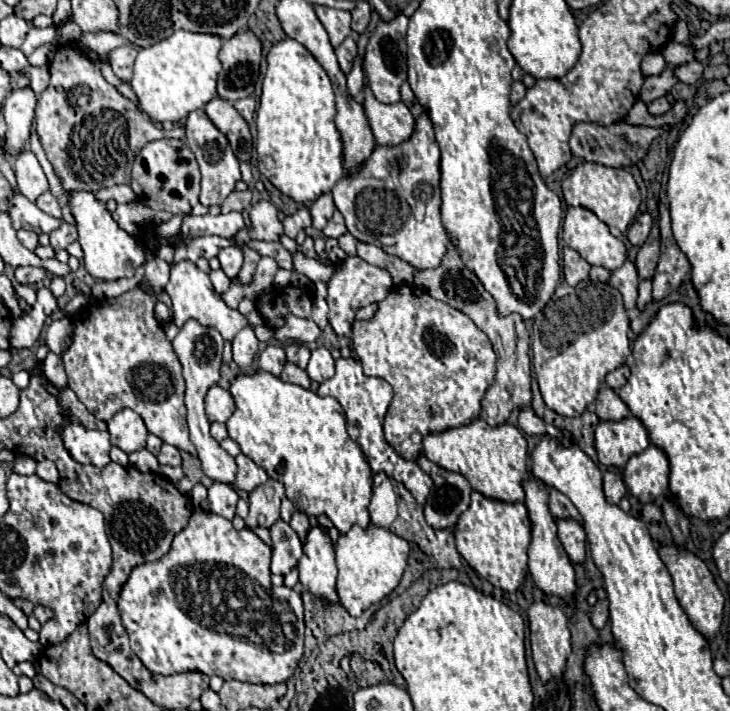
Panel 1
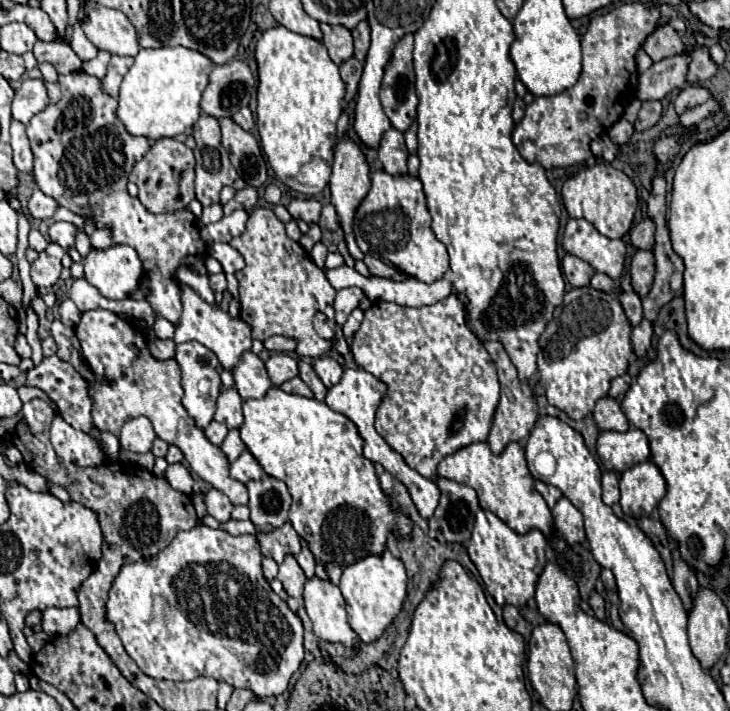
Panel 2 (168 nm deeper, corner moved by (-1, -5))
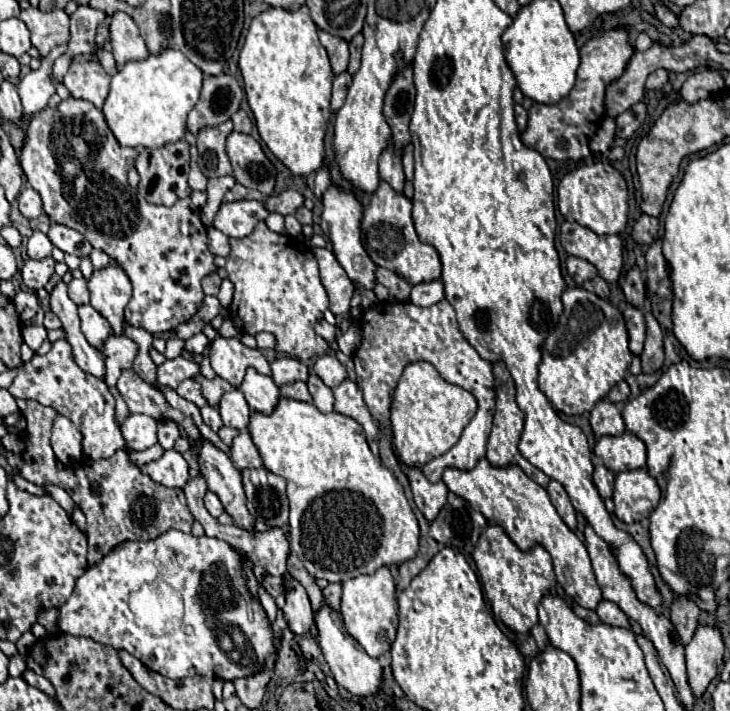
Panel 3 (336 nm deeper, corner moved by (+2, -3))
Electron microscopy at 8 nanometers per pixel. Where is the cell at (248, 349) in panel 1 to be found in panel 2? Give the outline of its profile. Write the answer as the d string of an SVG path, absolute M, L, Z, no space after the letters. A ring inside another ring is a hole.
M252 351L242 353L232 375L242 399L260 399L272 387L272 381L264 369L264 363Z

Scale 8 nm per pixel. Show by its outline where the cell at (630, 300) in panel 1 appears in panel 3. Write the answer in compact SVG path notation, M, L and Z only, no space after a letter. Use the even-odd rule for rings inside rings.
M627 307L623 311L623 317L627 321L627 331L629 331L629 351L633 355L641 355L643 351L643 341L645 341L645 319L643 313L635 307Z

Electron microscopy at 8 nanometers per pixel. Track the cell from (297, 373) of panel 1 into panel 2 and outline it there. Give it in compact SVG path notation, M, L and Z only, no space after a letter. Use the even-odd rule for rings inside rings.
M292 377L292 379L288 379L286 383L282 383L282 385L280 385L280 389L282 389L282 391L286 391L286 393L302 395L302 397L312 397L312 391L302 383L302 379L300 379L300 377Z

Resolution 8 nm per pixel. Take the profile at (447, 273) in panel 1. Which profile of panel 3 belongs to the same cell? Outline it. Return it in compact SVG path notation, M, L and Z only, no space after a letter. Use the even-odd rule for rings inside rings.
M497 361L493 365L493 377L495 377L495 415L493 415L493 429L491 429L489 443L487 443L487 461L493 467L509 467L515 461L527 473L527 477L531 477L541 487L545 487L545 483L549 483L549 477L543 471L539 471L537 467L533 467L527 459L523 459L523 455L517 449L517 443L519 443L519 437L521 437L521 431L523 431L525 415L515 403L515 383L513 383L505 363Z

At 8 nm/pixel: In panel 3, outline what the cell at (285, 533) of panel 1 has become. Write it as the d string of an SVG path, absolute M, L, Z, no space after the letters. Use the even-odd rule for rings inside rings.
M291 579L293 587L287 593L287 605L283 607L283 619L287 621L287 627L297 635L297 637L307 637L309 627L313 623L313 611L311 603L307 597L307 591L303 585L295 579Z

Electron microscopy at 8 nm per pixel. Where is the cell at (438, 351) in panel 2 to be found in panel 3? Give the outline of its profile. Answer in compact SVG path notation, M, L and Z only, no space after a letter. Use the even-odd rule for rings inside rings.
M443 299L431 307L417 307L413 303L385 301L363 313L361 331L363 331L363 341L361 341L361 347L353 355L357 383L363 391L363 399L371 417L387 433L389 433L391 391L393 387L397 387L397 379L401 377L401 371L405 369L407 363L429 361L437 367L439 375L445 381L455 383L475 395L479 409L475 417L471 419L471 423L463 429L459 441L455 443L455 449L449 449L445 455L435 457L433 461L423 465L421 471L431 483L437 483L441 481L441 475L447 467L455 467L463 471L473 469L479 463L479 459L485 457L485 445L491 433L491 419L493 419L493 407L495 407L493 371L491 371L491 363L481 359L475 347L471 347L467 339L461 335L451 303Z

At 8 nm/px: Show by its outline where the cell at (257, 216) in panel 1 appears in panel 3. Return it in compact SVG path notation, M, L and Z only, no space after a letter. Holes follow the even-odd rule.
M261 221L251 235L243 239L231 239L231 253L227 255L229 281L235 285L229 317L241 333L269 331L275 335L275 351L309 361L327 353L329 345L321 339L313 327L329 309L325 287L321 287L317 259L307 251L297 237L279 235L267 229Z

